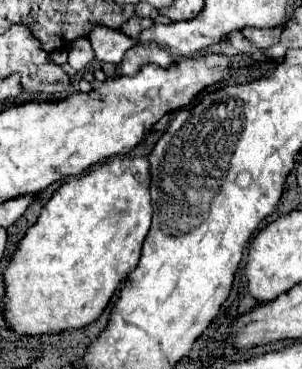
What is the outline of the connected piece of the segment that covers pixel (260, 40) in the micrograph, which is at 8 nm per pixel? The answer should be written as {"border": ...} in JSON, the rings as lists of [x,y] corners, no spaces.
{"border":[[[246,27],[242,31],[242,35],[256,47],[260,49],[268,49],[272,47],[274,43],[280,41],[280,33],[282,33],[282,27],[272,27],[272,29],[252,29],[252,27]]]}

